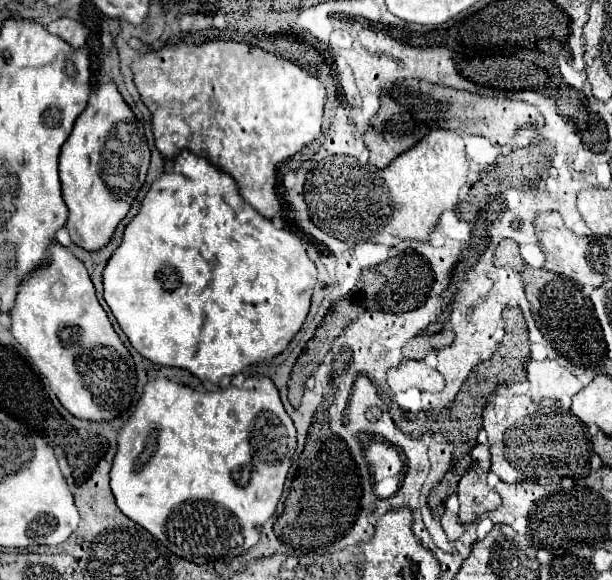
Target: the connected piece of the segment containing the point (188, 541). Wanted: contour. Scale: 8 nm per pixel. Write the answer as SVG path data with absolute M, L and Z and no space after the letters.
M249 376L241 388L230 385L219 390L219 392L203 392L203 394L195 392L193 388L175 384L167 378L155 378L145 386L145 392L139 398L133 414L123 424L123 428L119 430L119 438L117 438L119 450L115 454L113 468L111 468L111 490L115 494L119 510L127 518L131 518L135 524L139 524L141 528L151 532L155 538L159 538L177 556L181 556L185 560L191 560L195 564L231 560L235 556L241 556L243 552L247 552L251 546L255 546L259 542L261 526L277 510L277 504L279 504L279 498L283 494L283 486L285 486L285 480L287 480L287 472L291 468L291 458L293 458L293 452L297 448L295 442L297 442L295 440L295 426L293 426L291 418L287 416L281 400L279 400L279 390L275 388L275 384L267 376Z

